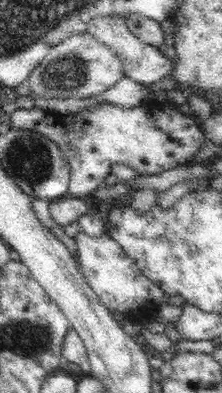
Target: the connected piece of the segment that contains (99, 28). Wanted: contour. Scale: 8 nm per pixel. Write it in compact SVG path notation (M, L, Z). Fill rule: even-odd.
M96 17L88 23L87 32L98 42L114 51L122 66L122 76L137 83L150 85L164 77L170 77L174 70L174 60L170 60L156 47L143 43L128 27L122 17Z

